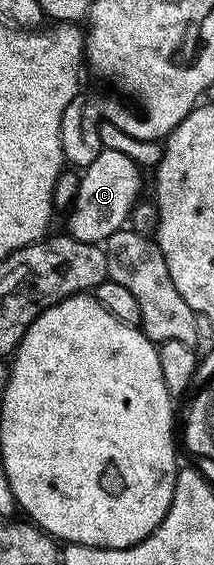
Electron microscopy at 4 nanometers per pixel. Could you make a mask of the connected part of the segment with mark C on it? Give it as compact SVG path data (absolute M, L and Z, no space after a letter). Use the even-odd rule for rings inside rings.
M102 148L89 167L81 170L76 199L65 214L65 232L78 241L96 245L107 241L116 231L127 228L130 214L141 198L138 196L142 193L142 173L128 155Z

